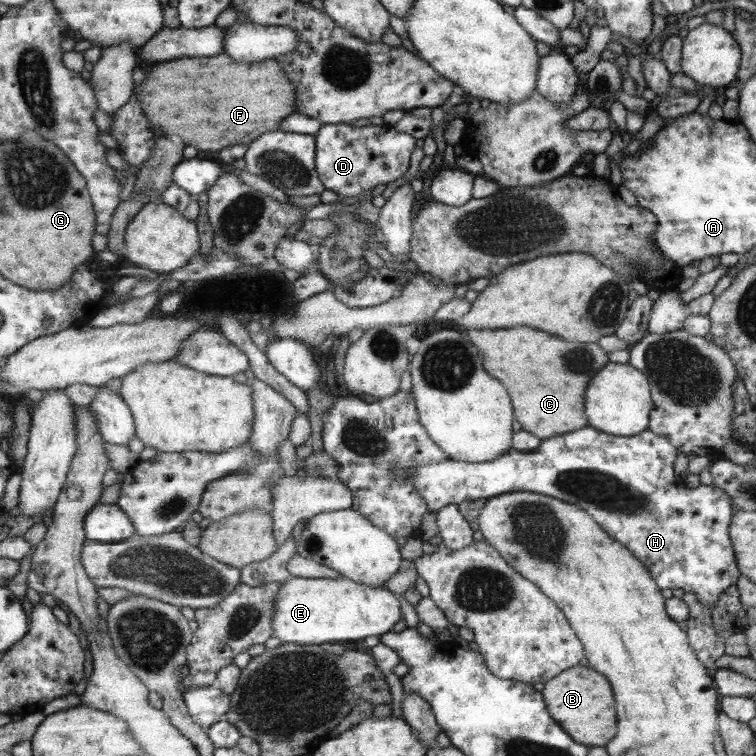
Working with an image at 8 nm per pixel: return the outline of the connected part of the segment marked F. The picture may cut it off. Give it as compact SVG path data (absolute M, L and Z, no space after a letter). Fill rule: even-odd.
M226 53L212 57L182 57L154 65L146 78L135 85L134 97L141 102L146 118L160 126L170 138L180 136L182 142L201 151L220 152L228 146L249 145L261 134L278 130L283 121L294 113L298 90L287 75L280 61L268 59L262 62L240 64Z

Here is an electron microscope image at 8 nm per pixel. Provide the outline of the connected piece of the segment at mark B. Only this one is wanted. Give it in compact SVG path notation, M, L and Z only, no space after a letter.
M586 666L570 667L564 673L545 682L541 691L546 694L546 706L550 706L550 714L578 738L578 742L586 746L604 746L616 734L616 710L614 710L614 696L608 680Z

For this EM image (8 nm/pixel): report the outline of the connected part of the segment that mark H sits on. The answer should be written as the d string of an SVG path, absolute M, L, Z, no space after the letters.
M582 428L574 434L564 434L541 440L536 450L519 451L513 446L497 459L488 462L466 462L452 459L411 468L407 478L414 490L435 512L448 505L464 501L490 499L512 492L534 492L564 500L589 511L611 537L624 543L642 561L662 588L682 588L693 592L702 606L711 606L719 596L739 580L739 570L729 537L733 502L722 488L700 485L688 488L674 472L678 449L662 435L646 430L625 437L608 434L597 428Z

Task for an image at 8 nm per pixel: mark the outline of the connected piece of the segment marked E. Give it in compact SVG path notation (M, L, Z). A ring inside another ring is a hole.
M290 577L278 589L271 625L274 637L283 643L362 642L369 636L390 633L402 615L394 592L386 587L374 588L346 578Z

